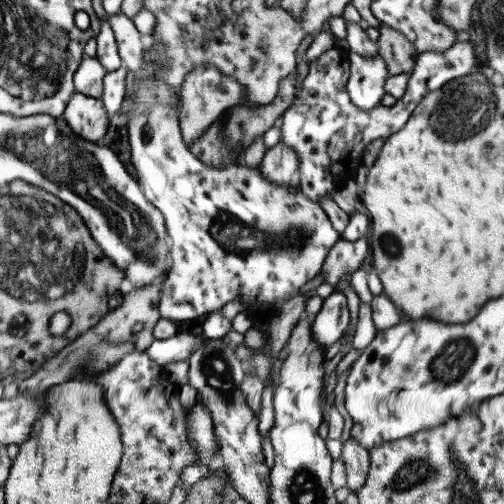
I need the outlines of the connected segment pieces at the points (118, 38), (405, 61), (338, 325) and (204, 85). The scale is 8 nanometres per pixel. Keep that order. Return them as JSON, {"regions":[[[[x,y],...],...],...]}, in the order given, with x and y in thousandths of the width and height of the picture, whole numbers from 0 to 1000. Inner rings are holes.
{"regions":[[[[240,28],[212,32],[212,44],[224,60],[232,107],[250,139],[272,143],[284,129],[286,93],[280,69],[270,60],[260,34]]],[[[754,46],[748,105],[768,133],[770,151],[815,147],[825,123],[827,101],[819,85],[796,63]]],[[[669,577],[641,593],[637,611],[621,629],[617,667],[633,694],[649,694],[669,671],[675,671],[692,639],[692,617],[685,603],[685,585]]],[[[399,127],[387,131],[359,163],[355,190],[359,212],[351,226],[355,264],[363,288],[383,288],[403,266],[405,260],[438,230],[450,216],[470,206],[480,206],[484,198],[482,171],[470,167],[462,155],[442,151],[431,135],[419,127]]]]}

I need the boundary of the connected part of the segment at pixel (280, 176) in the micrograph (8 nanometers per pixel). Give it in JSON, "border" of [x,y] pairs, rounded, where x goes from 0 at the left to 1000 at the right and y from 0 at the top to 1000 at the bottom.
{"border":[[[558,282],[534,292],[512,327],[516,349],[542,369],[585,371],[593,361],[585,298]]]}

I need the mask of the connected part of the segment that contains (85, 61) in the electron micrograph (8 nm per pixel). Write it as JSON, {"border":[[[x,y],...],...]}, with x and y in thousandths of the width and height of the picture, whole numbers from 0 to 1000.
{"border":[[[161,113],[161,121],[145,145],[149,181],[181,194],[198,196],[200,185],[204,185],[204,149],[208,145],[210,139],[188,113]]]}

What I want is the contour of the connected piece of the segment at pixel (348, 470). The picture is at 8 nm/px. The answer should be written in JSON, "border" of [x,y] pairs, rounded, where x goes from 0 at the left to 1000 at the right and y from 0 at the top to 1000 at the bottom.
{"border":[[[692,867],[677,883],[675,911],[683,921],[685,964],[692,976],[704,976],[724,958],[732,925],[730,893],[708,881],[700,867]]]}

